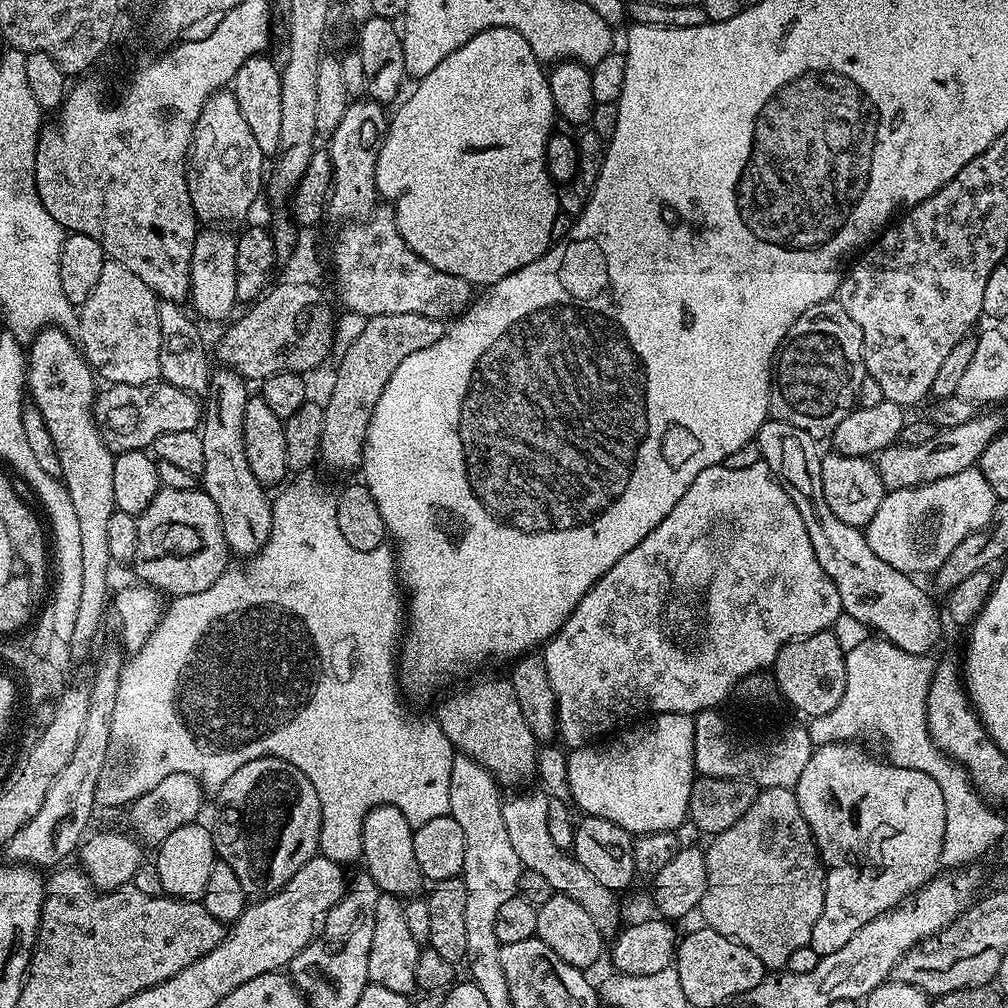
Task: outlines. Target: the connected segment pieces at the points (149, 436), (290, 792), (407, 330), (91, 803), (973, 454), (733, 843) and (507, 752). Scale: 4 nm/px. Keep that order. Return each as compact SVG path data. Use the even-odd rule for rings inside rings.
M163 382L143 384L142 386L126 386L113 384L105 387L95 399L95 418L99 424L100 433L109 451L113 454L122 452L139 452L148 450L155 445L162 434L170 434L181 430L197 431L202 423L202 404L193 393L178 390L178 386L170 386Z
M267 756L254 758L254 762L246 762L246 766L238 766L226 782L214 794L216 805L212 808L212 841L219 859L234 870L238 883L248 895L249 901L264 900L270 894L282 890L306 862L320 850L320 827L322 826L322 810L318 802L318 794L314 794L314 786L310 786L310 778L302 774L290 762L282 758Z
M382 314L369 316L362 334L354 339L346 354L339 358L336 365L336 381L328 392L328 400L323 401L324 417L322 418L322 442L320 443L319 463L333 468L336 472L352 472L364 462L364 443L366 430L370 426L370 418L374 414L374 406L378 406L378 398L382 398L382 390L386 390L386 382L390 382L390 374L398 370L398 362L414 350L426 350L426 346L434 346L438 338L444 336L445 321L426 318L426 314Z
M108 652L96 664L96 673L92 676L92 684L88 688L88 709L86 722L82 722L82 734L78 734L78 746L70 762L50 782L50 790L46 790L46 802L42 802L38 814L22 826L14 838L6 841L9 861L26 864L37 870L55 869L63 865L68 855L79 849L86 833L88 823L92 820L92 808L97 807L96 787L98 778L105 765L110 762L110 726L114 722L114 702L118 702L118 682L120 672L126 663L125 657L116 652Z
M984 410L970 422L962 422L962 426L939 429L937 437L930 442L919 443L918 446L897 442L883 448L874 463L885 489L917 488L920 484L929 484L938 478L950 478L950 474L958 474L979 465L982 450L986 450L993 438L1004 431L1004 420L996 410Z
M766 788L757 791L750 810L746 810L746 814L742 814L742 818L738 818L738 822L734 822L734 826L730 826L730 830L722 830L716 836L711 837L709 844L712 845L707 845L704 853L706 858L706 890L702 894L698 909L698 916L704 919L701 921L707 927L713 928L718 934L746 946L746 950L750 950L750 954L756 955L761 960L765 969L787 969L790 954L794 954L794 950L807 948L812 943L814 922L818 922L818 914L822 914L822 906L824 905L824 878L826 875L825 865L816 850L816 840L812 837L812 831L806 818L802 818L802 810L798 806L795 791L790 788Z
M480 676L473 684L452 692L434 711L442 734L446 734L457 753L473 756L501 785L528 780L536 772L538 742L522 718L518 698L511 679L500 676Z

